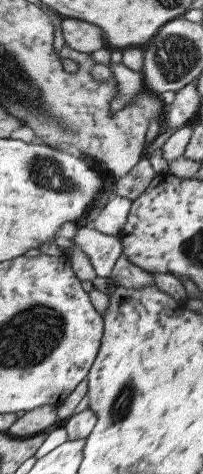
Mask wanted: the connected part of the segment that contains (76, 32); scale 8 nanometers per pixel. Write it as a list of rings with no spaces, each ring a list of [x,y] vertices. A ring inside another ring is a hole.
[[[62,18],[61,27],[67,47],[81,53],[92,53],[105,46],[103,31],[91,23],[73,18]]]

